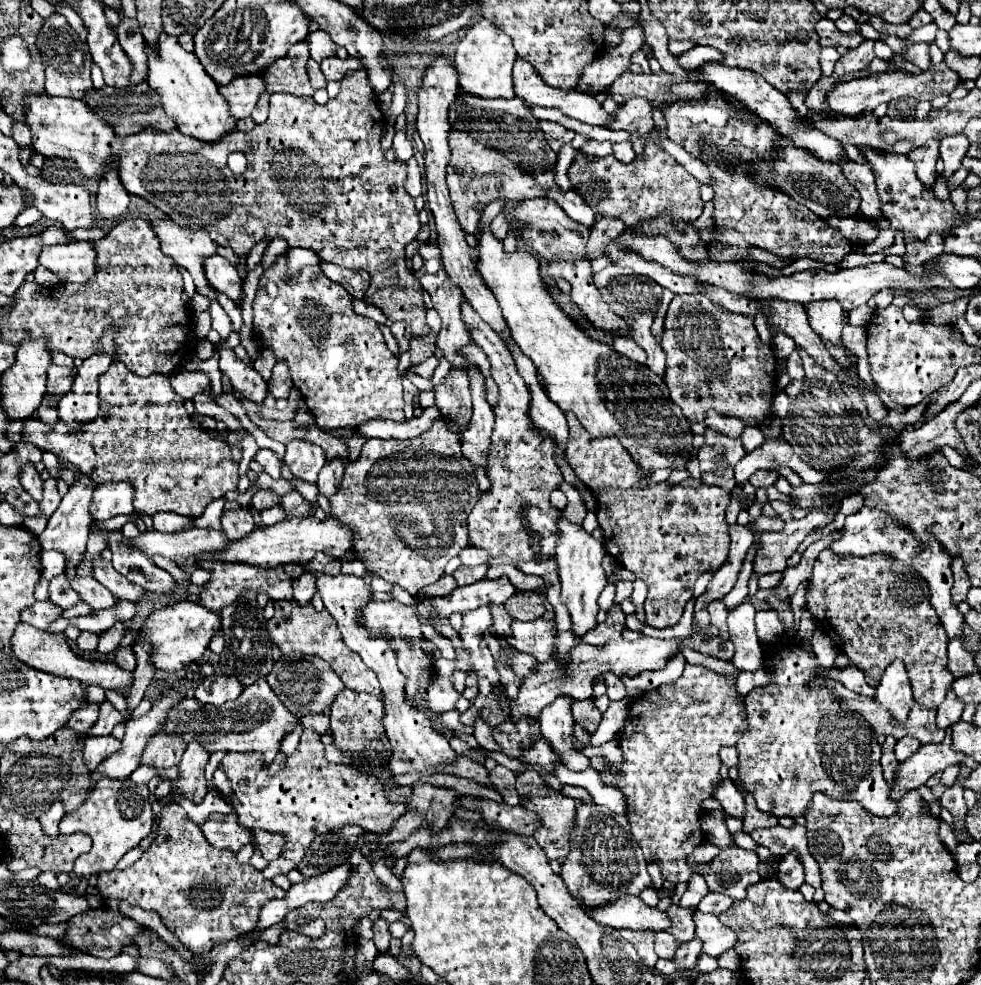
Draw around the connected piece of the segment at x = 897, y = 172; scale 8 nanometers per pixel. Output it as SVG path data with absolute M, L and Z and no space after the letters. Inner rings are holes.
M859 144L857 148L861 150L863 158L867 158L867 162L873 168L875 182L877 182L877 192L879 192L879 198L881 198L881 212L883 212L885 218L891 220L891 226L893 226L892 240L874 240L872 243L861 246L860 252L873 254L888 248L894 242L896 230L913 232L919 240L927 240L931 234L939 234L939 236L945 238L955 226L963 224L963 214L959 214L955 210L951 200L939 200L935 196L933 188L925 186L917 178L915 164L907 156L893 154L893 152L881 152L881 150L875 150L875 148L865 146L865 144Z

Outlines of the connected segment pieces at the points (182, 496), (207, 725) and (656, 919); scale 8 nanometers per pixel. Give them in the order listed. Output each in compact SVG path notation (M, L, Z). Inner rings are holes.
M113 362L109 370L99 376L99 398L101 398L101 410L97 420L85 424L77 432L63 422L47 426L37 418L27 418L23 420L25 440L39 446L45 452L53 452L55 456L69 460L95 484L121 482L121 480L131 482L135 486L135 502L133 502L135 512L145 516L153 516L157 512L173 512L197 518L203 514L209 502L223 498L229 490L237 490L239 466L231 458L231 448L227 446L227 442L213 440L205 430L193 428L191 416L185 412L183 406L185 402L171 388L169 376L153 374L141 378L135 376L131 370L127 370L125 364Z
M259 678L255 684L245 686L241 696L233 702L221 704L221 706L209 706L199 704L195 698L187 696L183 702L179 702L171 712L163 726L165 732L181 734L183 738L195 738L199 740L209 752L225 750L225 752L261 752L267 762L273 762L279 754L281 740L295 730L295 726L301 728L315 728L317 732L325 734L329 730L329 716L327 714L307 714L307 716L293 716L287 706L277 698L277 694L271 690L265 678Z
M619 896L617 900L611 900L611 904L603 904L603 908L587 908L583 906L587 916L591 916L595 922L611 928L629 928L629 930L665 930L671 920L665 912L657 908L649 908L643 904L641 898L635 896Z

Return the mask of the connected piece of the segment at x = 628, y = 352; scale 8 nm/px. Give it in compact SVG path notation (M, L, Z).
M617 336L617 338L613 340L613 348L615 348L619 354L623 354L623 356L627 356L627 358L639 362L639 364L645 364L645 360L647 360L647 354L643 352L643 348L639 348L639 344L635 344L633 338Z

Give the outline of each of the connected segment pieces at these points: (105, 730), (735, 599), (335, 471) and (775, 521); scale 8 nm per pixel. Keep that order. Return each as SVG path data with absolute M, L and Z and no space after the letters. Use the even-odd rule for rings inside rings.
M103 702L101 704L101 710L99 710L99 720L97 724L89 730L91 736L109 736L111 730L123 722L123 716L113 708L111 702Z
M753 544L745 556L745 562L743 562L743 568L737 576L737 582L733 586L733 590L723 598L725 604L729 604L729 610L737 608L745 598L747 598L747 582L753 574L753 562L755 562L755 554L757 554L757 544Z
M333 458L321 468L319 480L317 480L317 488L319 488L321 494L325 494L329 498L337 490L339 482L341 482L341 476L343 476L343 468L345 468L343 458Z
M761 514L757 520L755 520L755 524L753 524L759 532L777 532L777 530L781 530L783 528L783 520L777 516L777 518L769 518L769 516L765 516L765 514Z

